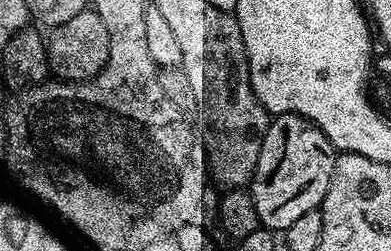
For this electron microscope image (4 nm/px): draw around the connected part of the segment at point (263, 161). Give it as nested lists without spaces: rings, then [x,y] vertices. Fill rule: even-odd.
[[[277,114],[268,123],[260,155],[250,183],[250,193],[258,208],[261,227],[287,232],[298,220],[319,211],[330,182],[338,151],[310,120],[297,114]]]

